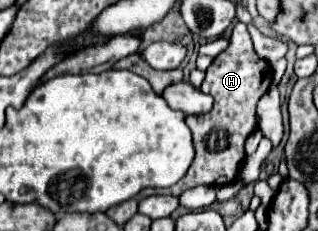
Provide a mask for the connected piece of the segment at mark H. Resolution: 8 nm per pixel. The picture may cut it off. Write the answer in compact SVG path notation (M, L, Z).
M236 23L230 35L230 45L212 61L206 69L206 79L202 91L214 97L214 107L202 115L188 115L186 125L194 137L194 161L188 173L168 189L156 189L162 195L180 197L186 189L196 185L224 185L232 183L238 173L238 165L244 157L244 141L256 129L256 103L268 91L272 81L272 71L266 61L262 61L254 49L244 23Z

